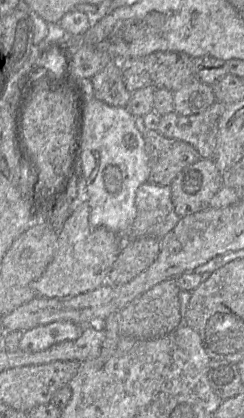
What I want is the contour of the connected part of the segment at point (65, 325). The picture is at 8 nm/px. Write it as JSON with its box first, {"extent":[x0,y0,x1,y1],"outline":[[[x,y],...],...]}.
{"extent":[19,321,84,352],"outline":[[[54,321],[24,331],[19,343],[23,352],[43,351],[63,341],[78,338],[84,326],[72,321]]]}

